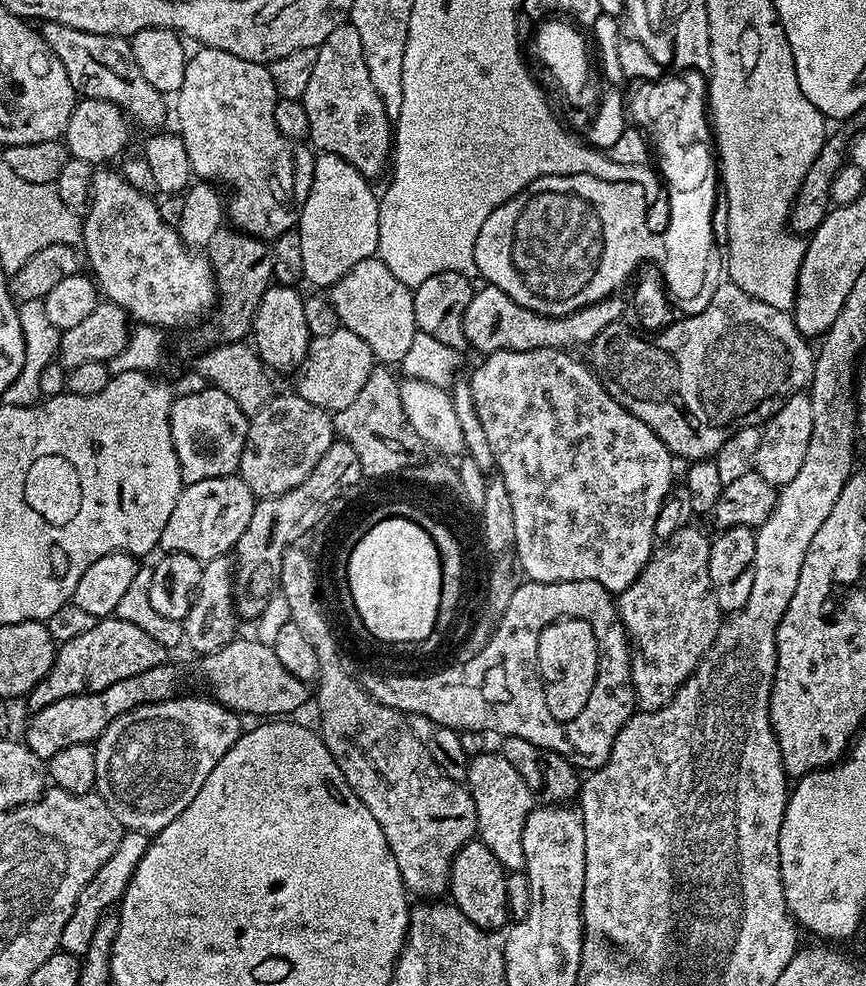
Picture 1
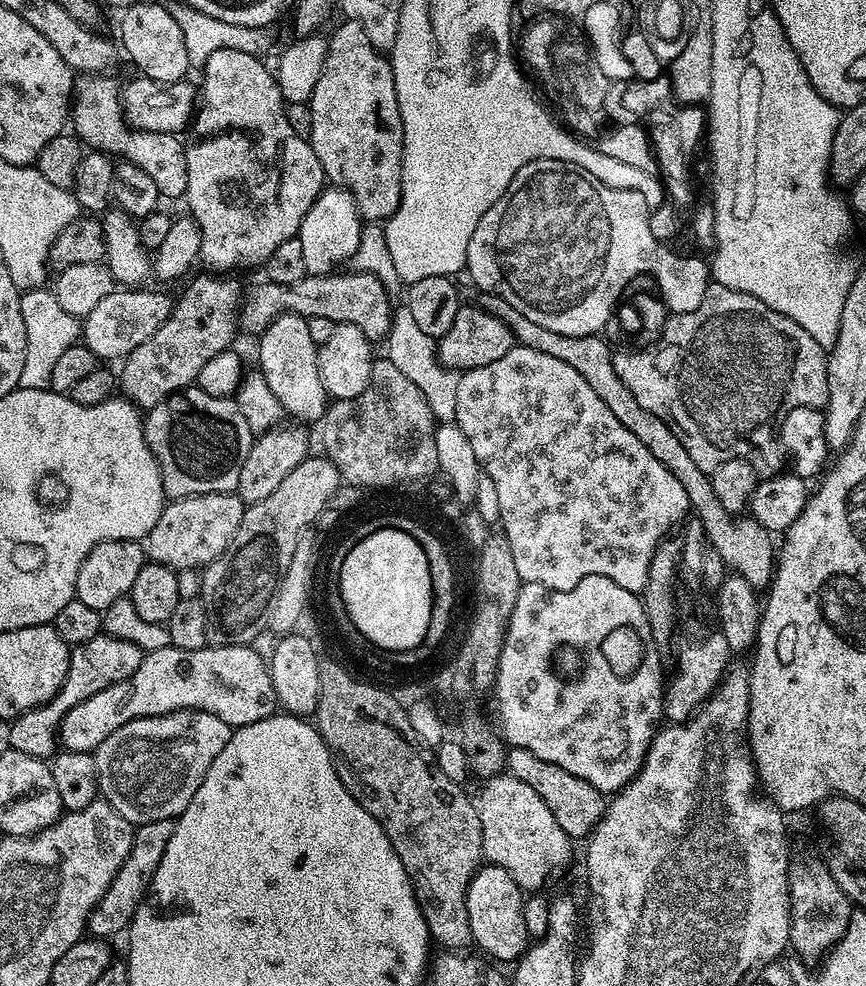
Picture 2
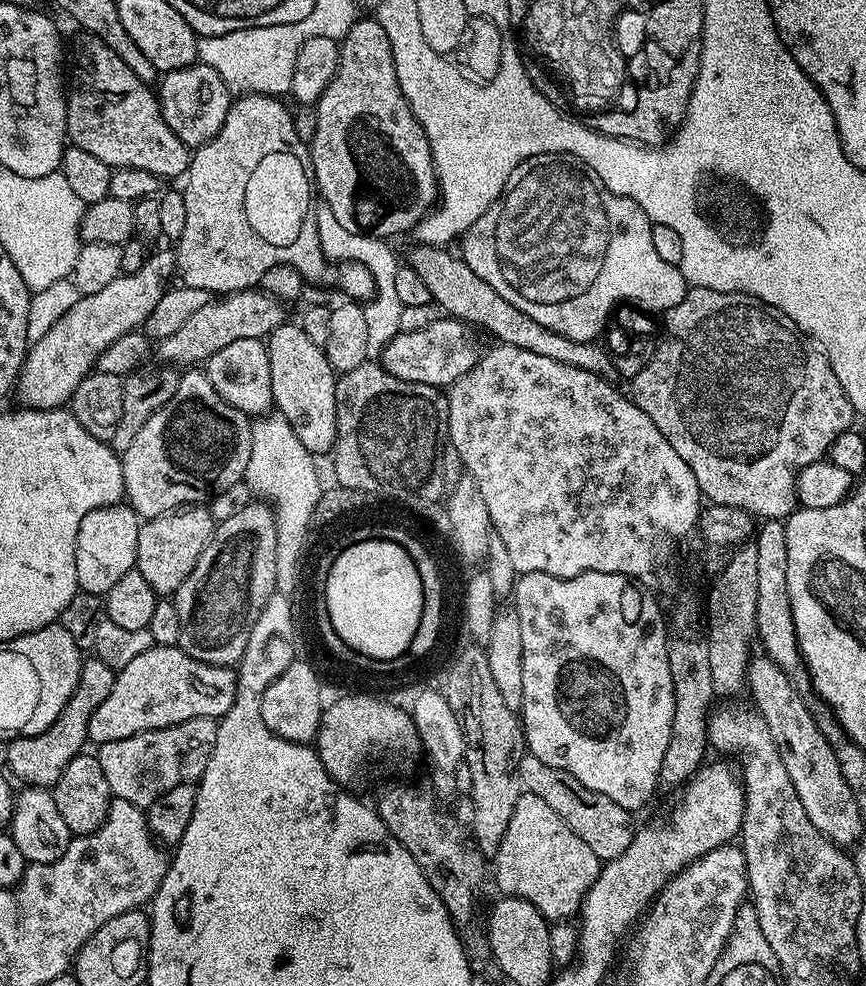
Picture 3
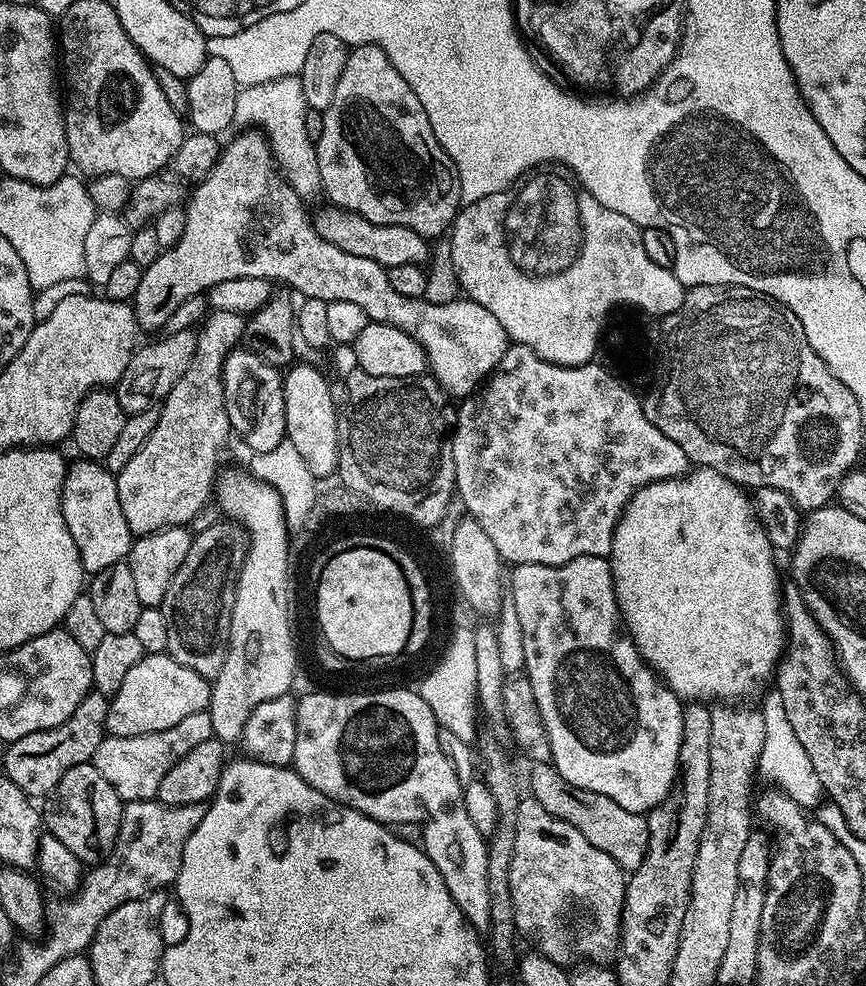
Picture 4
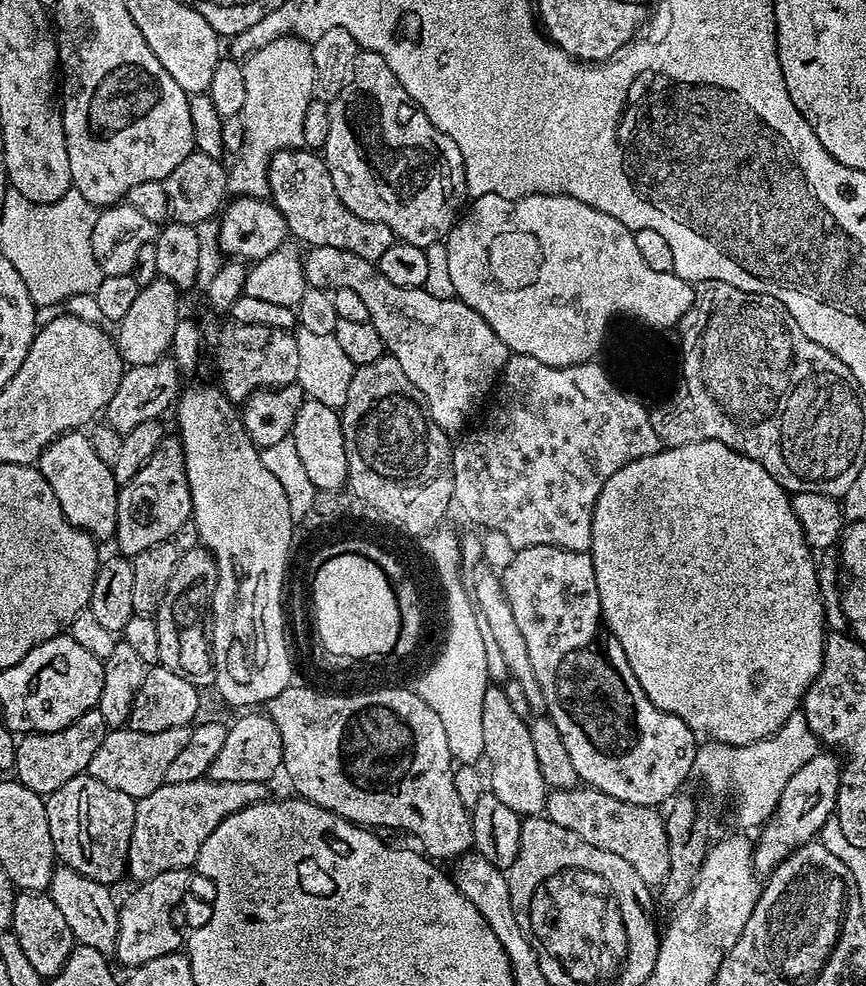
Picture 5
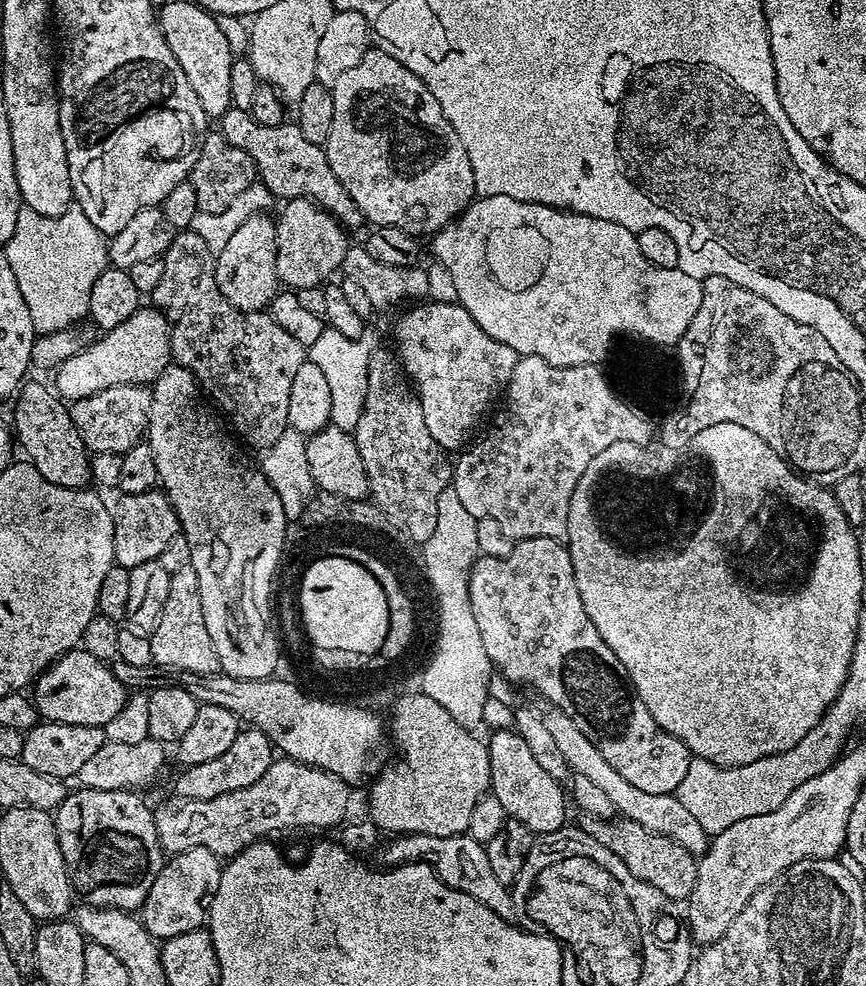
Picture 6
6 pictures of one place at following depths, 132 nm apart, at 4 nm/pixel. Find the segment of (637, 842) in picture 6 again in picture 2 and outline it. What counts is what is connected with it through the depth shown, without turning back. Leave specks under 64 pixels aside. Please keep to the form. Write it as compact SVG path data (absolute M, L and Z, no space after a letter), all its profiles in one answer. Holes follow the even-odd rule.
M509 747L506 761L507 775L518 778L518 782L526 782L542 802L554 814L554 822L562 826L562 830L569 838L587 837L595 828L606 807L605 793L600 792L590 782L578 778L578 774L570 774L570 770L562 770L562 766L554 766L554 762L546 762L538 758L538 754L530 754L530 750Z

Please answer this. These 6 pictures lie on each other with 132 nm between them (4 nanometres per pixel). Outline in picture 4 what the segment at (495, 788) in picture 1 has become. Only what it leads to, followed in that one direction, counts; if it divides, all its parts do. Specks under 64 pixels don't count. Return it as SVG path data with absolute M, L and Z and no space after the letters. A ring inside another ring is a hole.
M531 798L520 801L516 832L509 882L517 933L529 932L536 939L535 951L541 952L555 964L576 966L581 962L611 961L620 946L625 869L620 868L610 854L602 854L598 846L590 846L590 842L586 842L586 838L582 838L582 834L578 834L570 822L554 818L554 814L549 814L538 801Z

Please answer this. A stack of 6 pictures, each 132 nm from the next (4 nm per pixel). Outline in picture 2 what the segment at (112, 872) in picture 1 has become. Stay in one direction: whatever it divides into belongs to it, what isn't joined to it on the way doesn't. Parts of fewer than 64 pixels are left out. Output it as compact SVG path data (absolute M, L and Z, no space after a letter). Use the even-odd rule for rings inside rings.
M159 820L149 824L141 824L132 833L130 854L126 854L126 862L118 870L114 882L102 894L98 906L90 914L86 929L89 937L105 942L111 941L111 936L127 933L132 927L132 919L140 903L148 895L148 888L152 884L154 874L162 862L162 854L166 854L166 846L176 829L172 820Z

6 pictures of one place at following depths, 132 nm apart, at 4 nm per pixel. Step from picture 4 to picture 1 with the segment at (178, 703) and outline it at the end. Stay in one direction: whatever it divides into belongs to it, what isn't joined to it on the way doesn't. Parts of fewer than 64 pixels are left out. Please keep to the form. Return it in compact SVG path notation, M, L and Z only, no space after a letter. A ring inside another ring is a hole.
M258 639L231 640L222 650L207 653L201 660L204 661L200 672L208 679L211 699L234 713L245 717L284 718L292 714L288 712L298 711L307 700L309 703L309 685L286 670L286 666L278 662L278 654L274 654L272 646L263 645ZM165 662L146 670L142 674L134 674L122 678L122 682L114 682L114 686L106 686L101 692L79 692L70 698L58 698L58 702L50 702L42 710L31 715L32 721L22 735L23 743L28 745L38 758L49 760L58 754L58 750L66 750L66 746L92 744L100 739L100 735L122 714L134 710L143 704L156 704L159 700L173 699L176 688L176 668L172 662Z

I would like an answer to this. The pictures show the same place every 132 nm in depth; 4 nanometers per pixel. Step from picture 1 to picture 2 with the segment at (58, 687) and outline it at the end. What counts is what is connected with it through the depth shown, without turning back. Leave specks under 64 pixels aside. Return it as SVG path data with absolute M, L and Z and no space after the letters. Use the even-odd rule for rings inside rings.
M99 635L90 638L90 642L82 642L71 649L68 658L68 669L62 686L38 708L21 712L10 723L10 748L22 754L30 754L39 760L48 760L58 751L60 723L65 714L78 702L86 702L86 698L94 698L98 690L106 690L106 686L114 686L114 682L122 682L138 666L142 666L146 653L134 642L122 642L122 638Z

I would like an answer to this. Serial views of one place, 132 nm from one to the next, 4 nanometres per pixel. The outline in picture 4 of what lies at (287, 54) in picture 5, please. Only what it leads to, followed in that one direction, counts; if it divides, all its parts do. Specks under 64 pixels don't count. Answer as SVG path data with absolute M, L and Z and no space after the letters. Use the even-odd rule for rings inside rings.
M287 76L278 78L274 82L240 88L236 93L232 119L237 129L256 129L268 137L268 144L272 147L272 154L279 171L301 198L307 198L321 191L316 146L306 134L304 116L308 111L310 109L302 94L302 82L299 76Z

